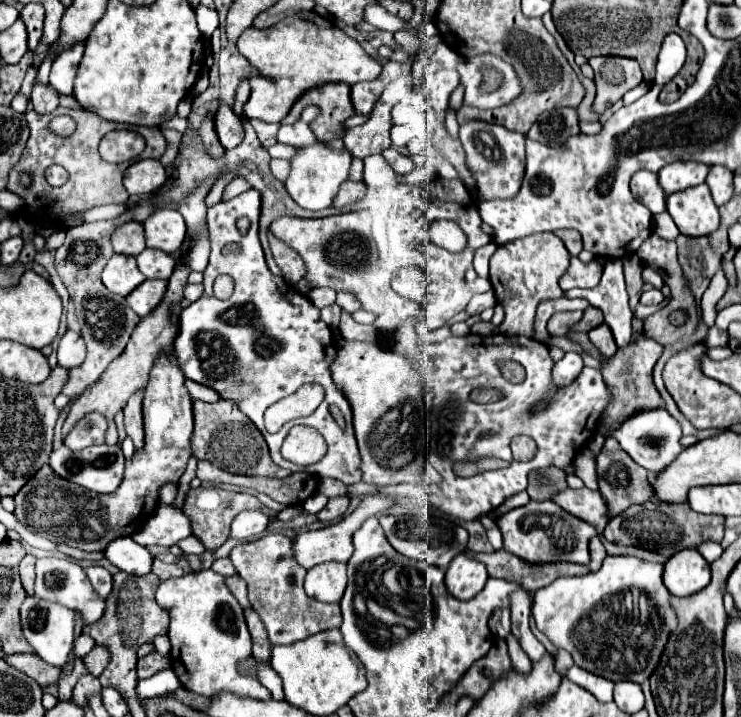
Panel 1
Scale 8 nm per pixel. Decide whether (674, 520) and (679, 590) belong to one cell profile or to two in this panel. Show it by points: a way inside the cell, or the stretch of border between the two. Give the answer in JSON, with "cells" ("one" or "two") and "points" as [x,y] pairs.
{"cells":"two","points":[[668,559],[675,555],[676,552],[682,551],[683,549],[697,548]]}

